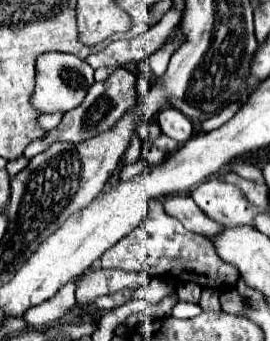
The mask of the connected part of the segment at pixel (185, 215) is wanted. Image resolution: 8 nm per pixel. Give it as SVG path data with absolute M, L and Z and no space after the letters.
M180 194L180 196L174 196L174 198L164 198L162 206L164 206L166 214L178 218L184 224L184 228L190 230L190 232L212 238L214 234L218 234L222 230L222 226L218 222L210 220L206 214L202 214L202 210L186 194Z

